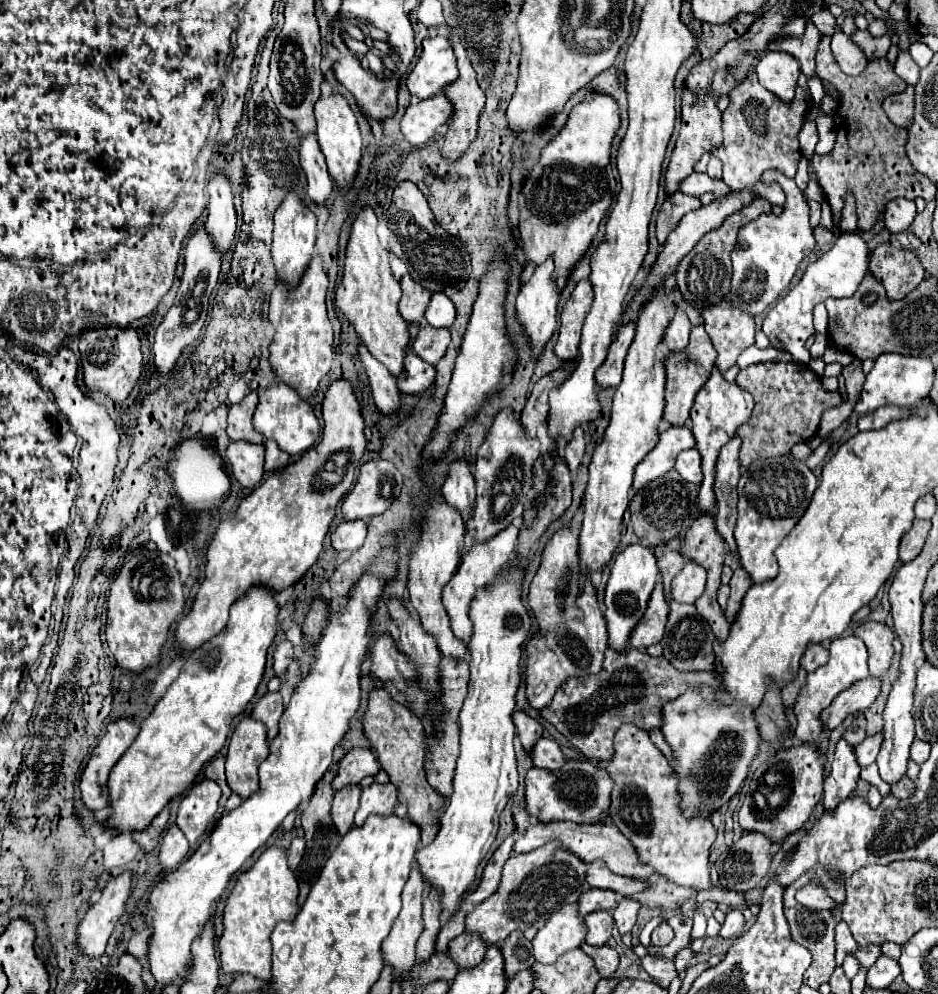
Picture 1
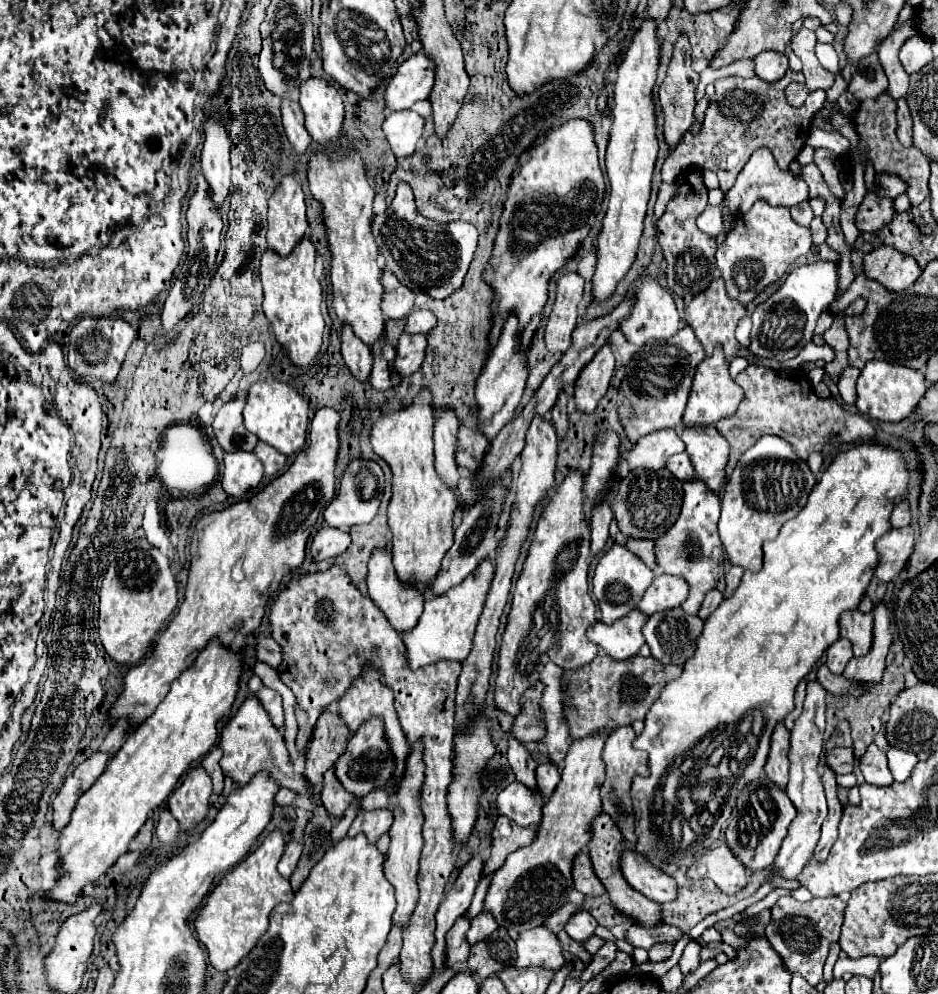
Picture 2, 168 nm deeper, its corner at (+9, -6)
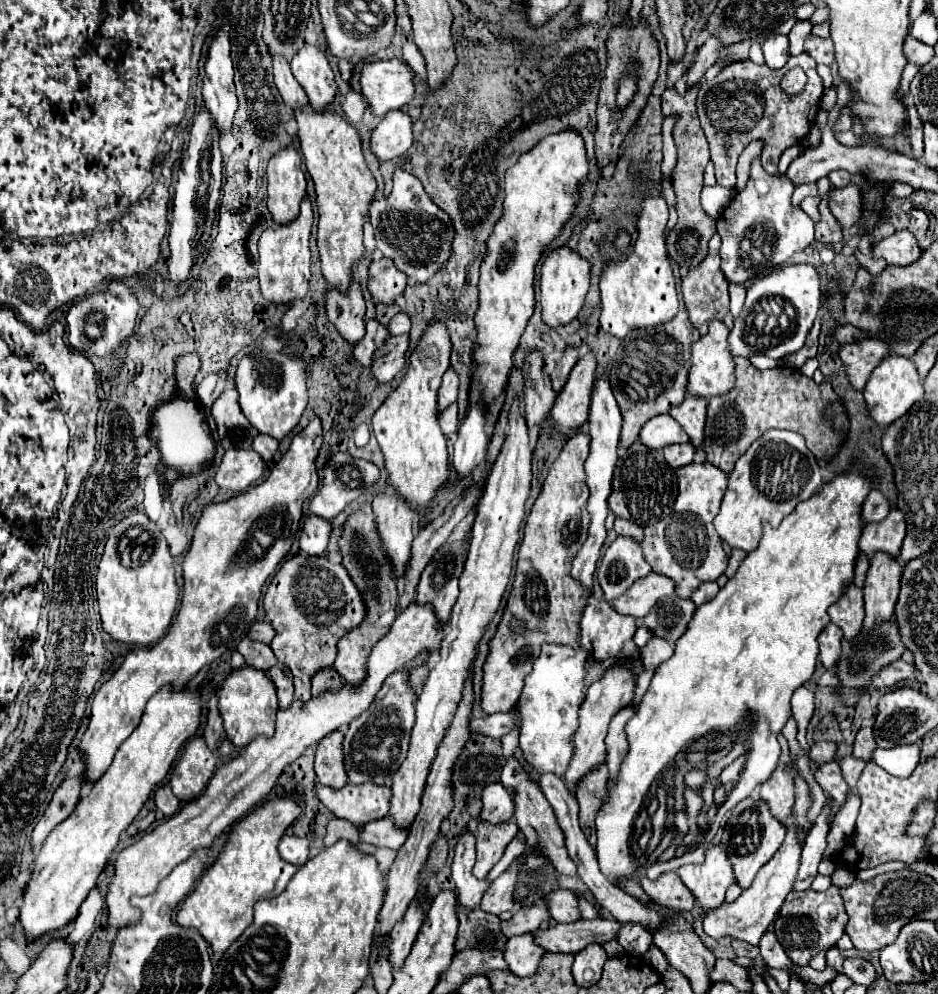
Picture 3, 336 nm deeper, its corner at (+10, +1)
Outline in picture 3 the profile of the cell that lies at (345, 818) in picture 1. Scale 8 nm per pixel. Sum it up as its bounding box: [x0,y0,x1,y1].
[314,730,346,788]

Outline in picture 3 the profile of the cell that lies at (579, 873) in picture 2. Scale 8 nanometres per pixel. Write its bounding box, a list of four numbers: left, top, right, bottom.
[500,758,576,876]

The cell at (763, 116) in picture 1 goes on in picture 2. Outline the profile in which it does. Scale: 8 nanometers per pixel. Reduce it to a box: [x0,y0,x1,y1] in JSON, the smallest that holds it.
[663,71,825,191]

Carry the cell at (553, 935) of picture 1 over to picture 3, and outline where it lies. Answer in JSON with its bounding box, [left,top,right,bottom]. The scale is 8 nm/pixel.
[504,934,544,978]

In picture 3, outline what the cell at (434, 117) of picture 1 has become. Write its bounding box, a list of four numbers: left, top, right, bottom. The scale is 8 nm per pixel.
[370,112,412,162]

